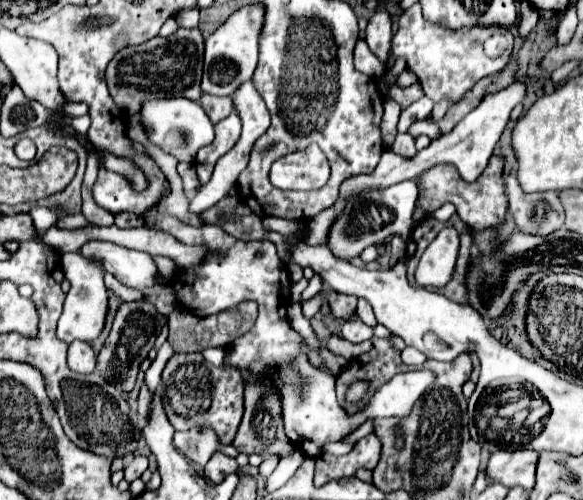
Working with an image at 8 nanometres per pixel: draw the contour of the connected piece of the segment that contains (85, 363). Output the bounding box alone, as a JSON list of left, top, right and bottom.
[67,340,95,374]

